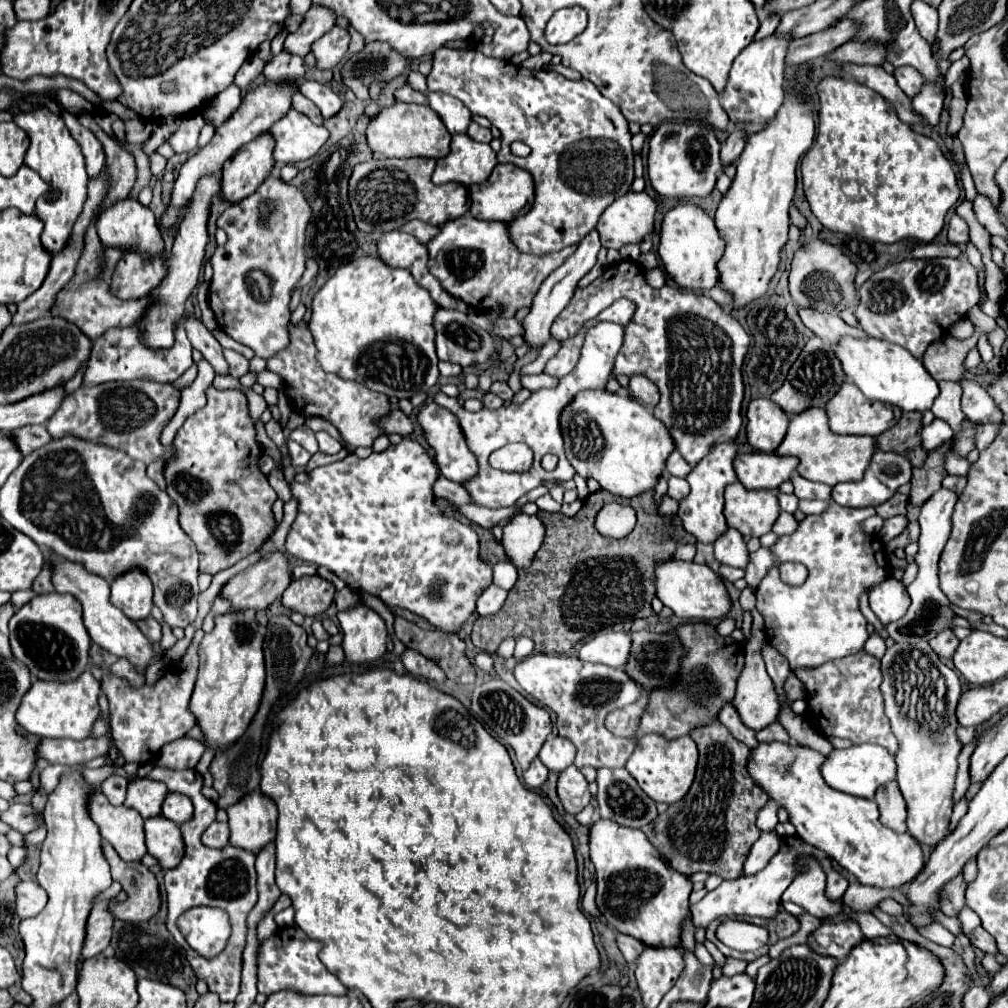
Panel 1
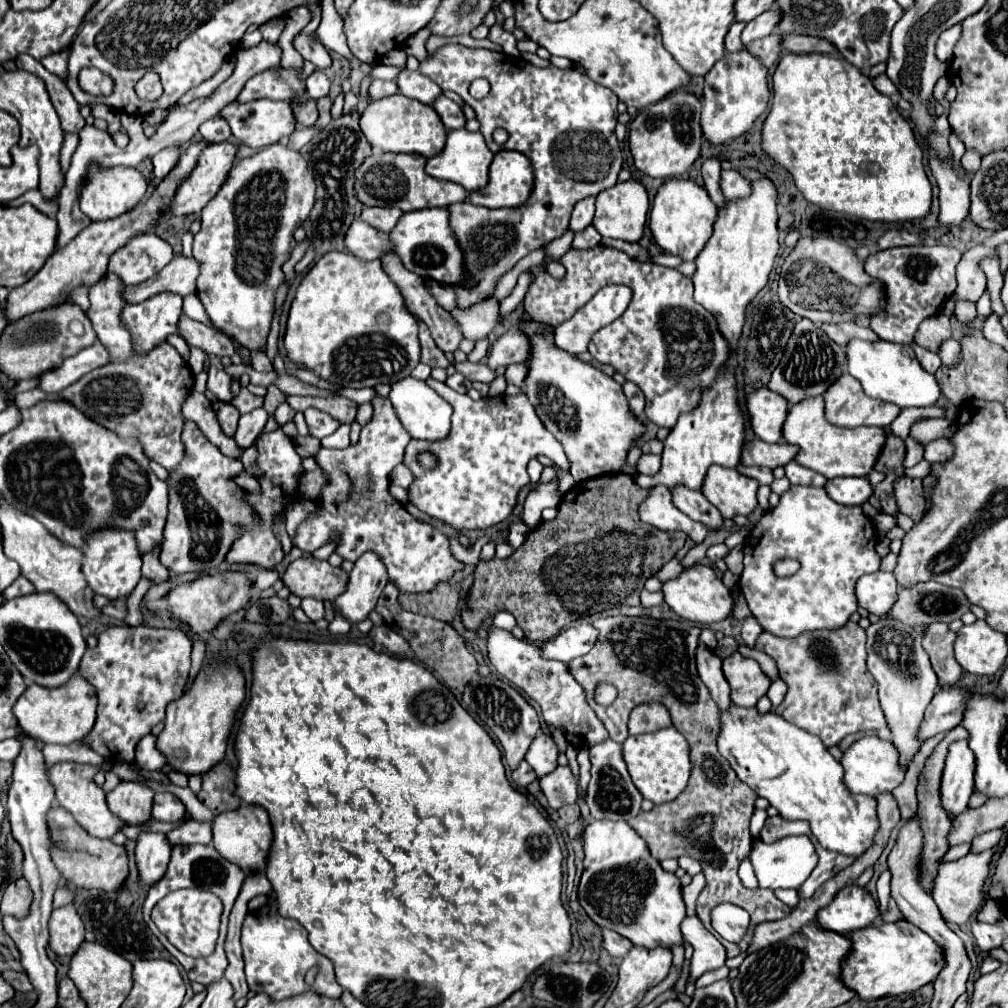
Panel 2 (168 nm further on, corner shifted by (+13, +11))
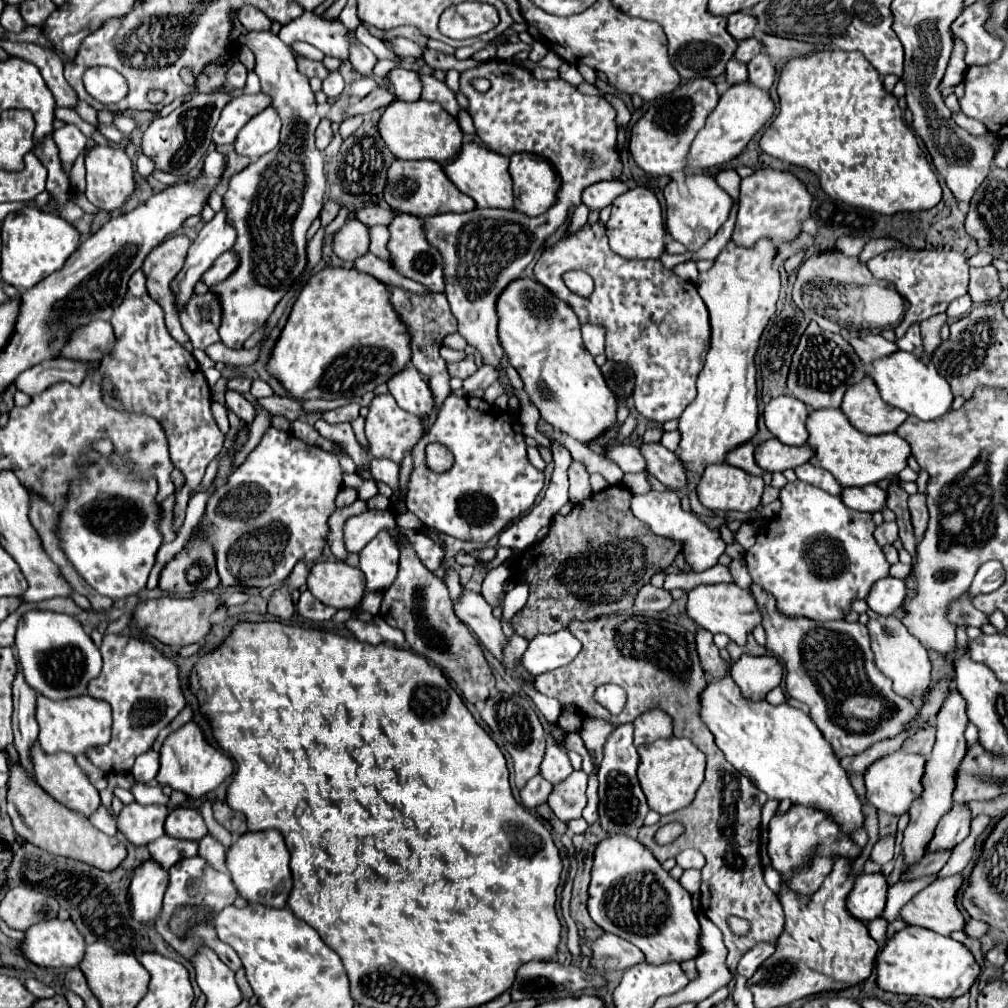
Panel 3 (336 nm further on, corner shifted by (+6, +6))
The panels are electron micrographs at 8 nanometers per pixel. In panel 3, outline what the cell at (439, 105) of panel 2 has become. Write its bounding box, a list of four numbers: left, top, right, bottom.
[423,75,459,117]

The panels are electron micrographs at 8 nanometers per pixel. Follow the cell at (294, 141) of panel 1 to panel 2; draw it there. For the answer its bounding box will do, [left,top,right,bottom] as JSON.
[220,100,296,150]

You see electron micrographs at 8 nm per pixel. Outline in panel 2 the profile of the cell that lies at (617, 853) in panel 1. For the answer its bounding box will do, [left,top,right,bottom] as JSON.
[578,822,686,948]

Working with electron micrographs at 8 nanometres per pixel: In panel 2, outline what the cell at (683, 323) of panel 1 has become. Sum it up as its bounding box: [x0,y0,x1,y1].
[524,244,728,430]

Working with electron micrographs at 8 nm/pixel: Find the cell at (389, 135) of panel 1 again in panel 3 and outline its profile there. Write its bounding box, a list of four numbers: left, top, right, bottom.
[379,101,463,165]

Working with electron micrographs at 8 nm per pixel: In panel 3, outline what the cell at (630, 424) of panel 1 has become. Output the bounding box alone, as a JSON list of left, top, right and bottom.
[497,275,617,445]

